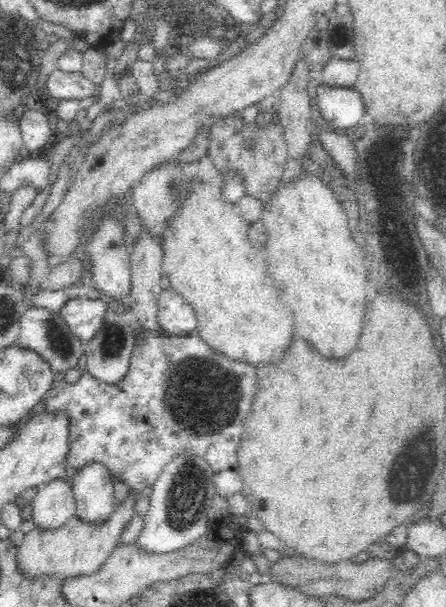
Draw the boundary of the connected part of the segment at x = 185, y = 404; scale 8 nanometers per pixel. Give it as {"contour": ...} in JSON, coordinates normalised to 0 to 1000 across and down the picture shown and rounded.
{"contour":[[[437,542],[424,550],[365,557],[332,549],[330,565],[316,575],[303,575],[287,616],[258,638],[222,629],[195,611],[168,631],[123,626],[96,661],[110,672],[150,671],[161,689],[150,783],[168,784],[173,773],[195,758],[222,758],[244,768],[249,778],[278,791],[287,802],[305,802],[316,809],[341,799],[361,773],[413,733],[464,758],[480,781],[484,812],[511,820],[538,812],[547,801],[545,787],[536,783],[540,769],[531,756],[531,736],[540,730],[549,710],[545,694],[558,687],[572,647],[572,605],[504,580],[478,577]]]}

